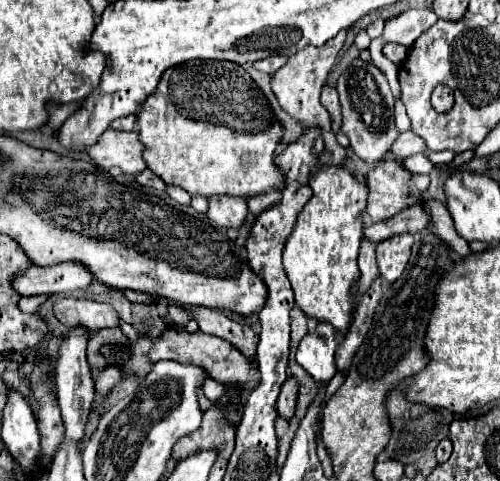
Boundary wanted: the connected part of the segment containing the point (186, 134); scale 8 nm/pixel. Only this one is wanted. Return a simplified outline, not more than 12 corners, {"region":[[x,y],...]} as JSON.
{"region":[[191,60],[139,104],[143,160],[189,194],[277,188],[283,138],[239,64]]}

